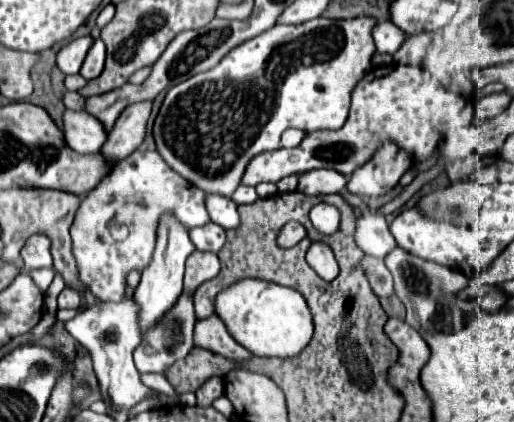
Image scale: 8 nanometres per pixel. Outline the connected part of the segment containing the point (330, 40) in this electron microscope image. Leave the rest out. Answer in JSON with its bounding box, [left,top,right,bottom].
[154,16,406,196]

